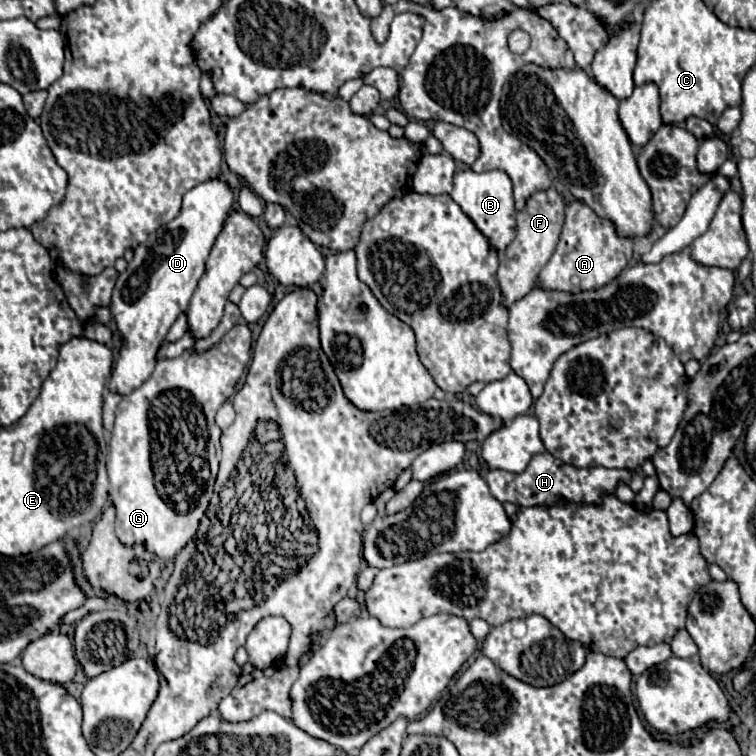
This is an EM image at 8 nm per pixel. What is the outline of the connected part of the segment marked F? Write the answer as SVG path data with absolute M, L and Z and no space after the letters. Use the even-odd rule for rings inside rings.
M548 187L540 193L532 193L532 197L528 197L526 201L526 207L518 211L516 237L500 255L500 267L498 267L498 283L502 289L502 303L506 307L510 307L516 299L524 297L536 285L540 269L548 263L548 259L556 249L556 241L564 225L564 207L566 207L564 197L556 191L556 187Z

